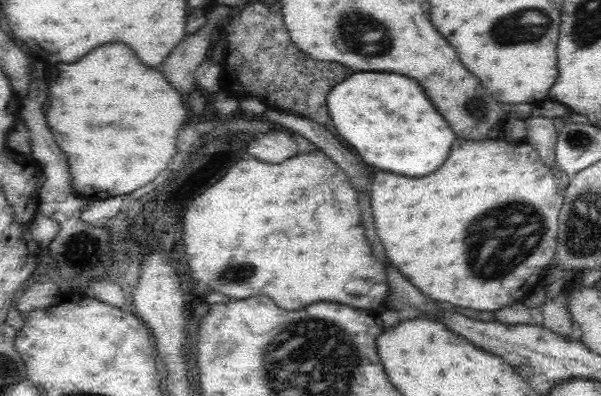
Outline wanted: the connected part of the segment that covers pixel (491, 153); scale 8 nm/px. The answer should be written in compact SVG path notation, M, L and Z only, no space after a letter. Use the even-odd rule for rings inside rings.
M504 137L495 140L477 139L477 141L457 139L457 143L453 143L453 149L451 149L445 165L441 169L437 169L437 173L431 173L427 177L399 177L395 173L381 171L375 175L371 187L373 187L373 191L371 191L373 219L375 219L375 227L377 227L377 235L381 239L381 245L387 251L387 257L421 293L429 295L435 301L449 301L457 307L469 307L469 309L477 309L477 311L497 311L497 309L503 309L511 303L521 302L523 297L527 297L533 287L541 283L541 275L553 263L553 253L555 253L558 243L557 235L559 233L557 231L560 228L560 209L564 203L564 196L558 180L541 161L538 151L527 141L509 142ZM493 227L513 227L515 233L505 239L493 239Z

